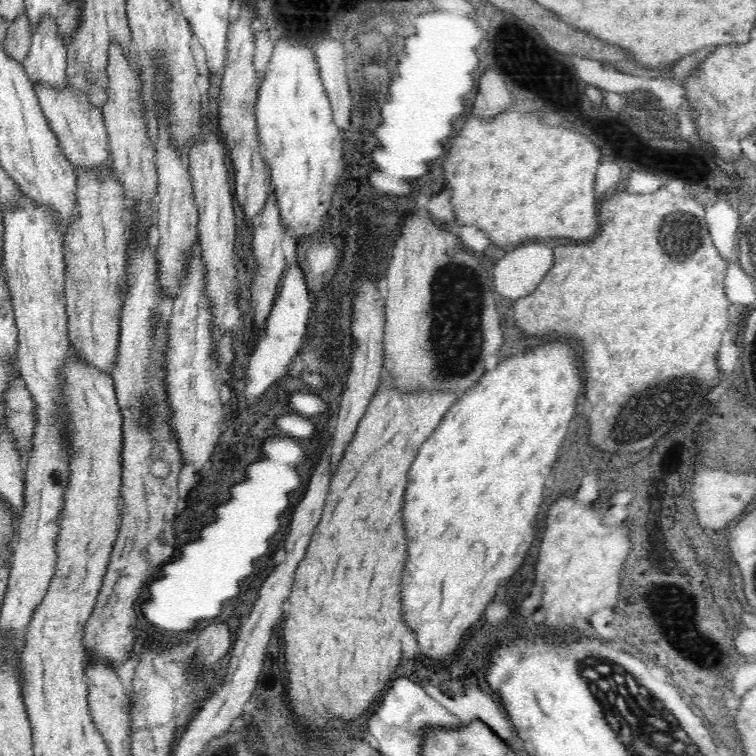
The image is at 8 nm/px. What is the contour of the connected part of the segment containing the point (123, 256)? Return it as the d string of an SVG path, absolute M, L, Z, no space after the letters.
M108 156L108 162L106 166L98 166L98 168L80 168L75 170L76 172L76 203L78 203L79 218L76 218L70 226L68 226L67 232L64 234L64 260L65 260L65 311L68 317L68 333L69 333L69 345L72 352L75 352L79 358L87 361L87 364L92 364L95 368L98 368L101 372L111 376L114 366L116 366L116 358L118 358L118 346L120 346L120 328L119 321L121 308L123 306L123 299L121 298L121 286L119 285L124 280L125 268L127 264L127 220L130 214L127 212L127 196L125 196L122 185L117 181L115 172L113 172L113 166L111 166L111 156Z

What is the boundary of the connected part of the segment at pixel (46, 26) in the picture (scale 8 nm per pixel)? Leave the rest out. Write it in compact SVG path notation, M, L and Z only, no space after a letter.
M42 18L31 38L28 56L23 60L29 81L64 90L67 80L68 41L57 32L53 18Z

